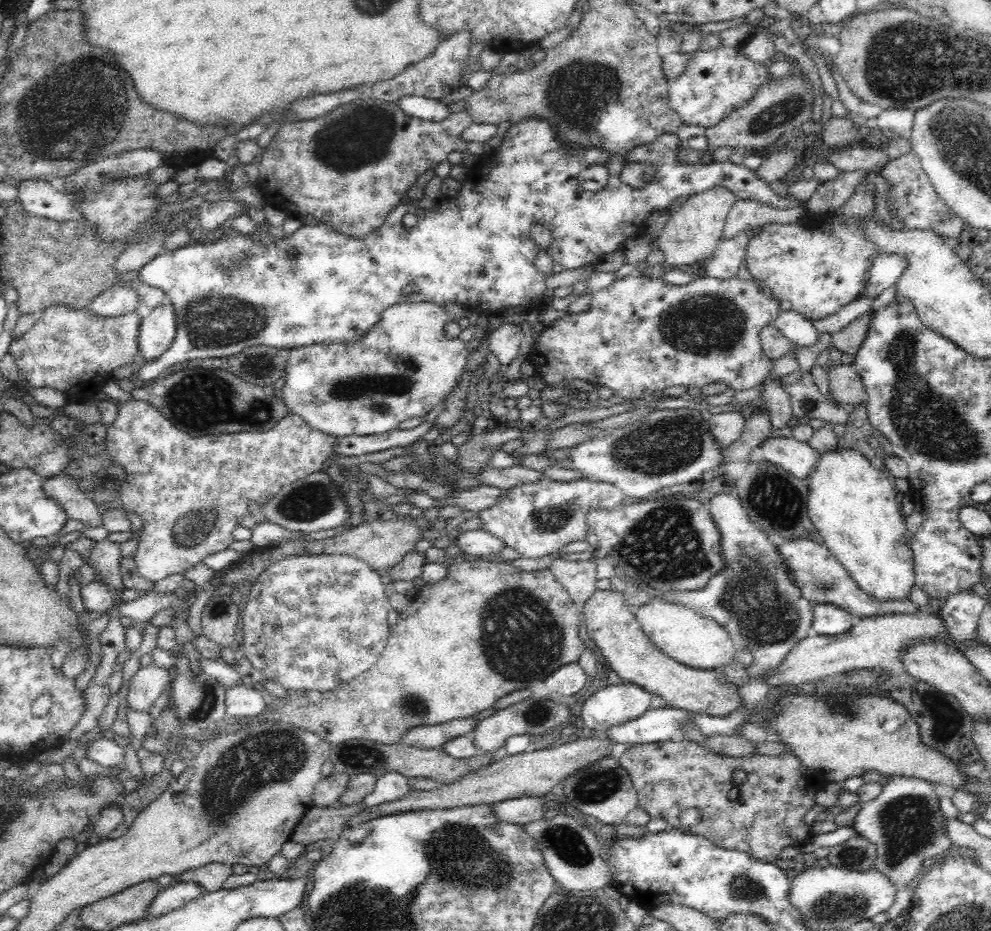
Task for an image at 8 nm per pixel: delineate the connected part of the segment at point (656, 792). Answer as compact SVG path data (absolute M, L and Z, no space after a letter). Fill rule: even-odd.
M670 739L664 742L630 745L620 755L618 761L630 775L630 780L637 790L638 807L644 809L652 819L662 818L670 828L706 837L720 848L738 849L740 852L748 853L755 860L775 863L778 854L784 848L798 847L812 835L810 825L804 823L804 816L815 805L812 798L806 797L810 786L808 769L792 752L773 756L758 752L747 757L731 757L712 752L701 743ZM736 770L746 772L746 782L734 784L732 774ZM688 808L697 808L701 812L701 821L697 825L686 828L680 823L680 812ZM734 811L738 822L722 822L722 824L708 822L708 820L716 820L718 816L728 816L728 812L732 814Z

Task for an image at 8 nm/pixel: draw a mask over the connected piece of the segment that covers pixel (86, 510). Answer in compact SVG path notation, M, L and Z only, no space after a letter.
M58 474L42 479L42 492L58 501L70 520L79 520L84 527L102 526L102 507L85 497L75 478Z

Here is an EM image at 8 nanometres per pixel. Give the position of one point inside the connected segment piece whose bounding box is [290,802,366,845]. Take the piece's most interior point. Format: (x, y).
(320, 823)

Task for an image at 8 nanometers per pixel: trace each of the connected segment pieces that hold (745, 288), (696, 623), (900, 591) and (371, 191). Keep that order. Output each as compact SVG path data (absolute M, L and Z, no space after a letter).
M634 273L626 275L622 279L616 279L608 288L603 288L595 292L591 298L590 309L584 312L572 313L569 316L562 316L558 320L550 322L545 326L541 334L532 346L529 357L537 371L536 376L540 374L540 386L563 387L564 384L570 384L571 380L578 379L584 382L590 382L592 385L603 385L612 389L614 395L618 395L625 400L644 399L650 394L659 394L670 387L685 386L688 388L701 389L705 385L724 382L728 388L735 391L749 390L763 383L765 376L772 370L772 359L767 357L763 351L760 342L760 330L766 325L772 324L779 315L780 310L785 306L778 298L767 296L761 289L760 282L753 278L742 280L737 276L722 280L721 278L699 277L694 281L684 285L669 284L662 279L650 279L642 274Z
M652 597L648 604L638 608L634 616L644 634L661 652L685 666L719 670L738 654L730 635L719 623L700 615L692 608L685 608L682 604L671 604Z
M836 448L820 453L820 458L814 466L812 472L808 472L808 498L807 498L807 513L815 526L815 530L818 533L817 538L822 541L827 549L834 555L834 558L842 564L842 566L848 571L854 583L858 585L862 592L866 593L867 596L872 597L874 600L886 602L886 601L904 601L909 598L911 594L911 588L915 585L915 574L914 574L914 553L912 553L912 547L909 543L907 526L905 519L902 517L900 495L897 490L892 489L890 480L877 468L871 465L871 462L858 450L840 450Z
M372 98L365 100L354 100L348 104L338 106L334 112L328 112L326 116L320 118L306 120L306 121L287 121L278 128L278 132L266 148L261 150L262 161L259 165L260 177L256 183L262 191L264 203L270 206L276 206L283 210L286 216L296 216L302 218L305 215L312 214L316 216L317 220L322 223L330 223L336 231L344 233L349 238L359 238L364 240L368 234L372 234L373 230L380 228L380 225L386 220L388 213L397 207L402 198L408 197L406 192L416 184L418 176L426 173L426 171L435 171L436 166L440 162L448 161L448 155L451 152L458 151L465 154L468 149L466 141L462 141L462 132L472 126L472 118L466 111L458 112L457 114L449 114L449 116L442 122L424 121L405 114L398 104L398 102L386 102L382 100L373 100Z

